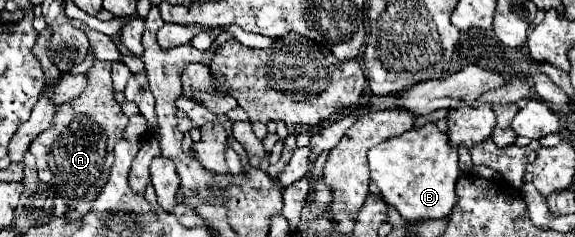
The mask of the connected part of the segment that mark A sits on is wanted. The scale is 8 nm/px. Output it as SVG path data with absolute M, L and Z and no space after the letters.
M95 59L87 71L87 87L83 93L73 101L63 103L57 109L51 127L31 141L29 151L37 159L41 181L51 183L67 205L73 201L95 201L109 179L113 145L121 139L125 125L127 115L113 97L111 63Z

